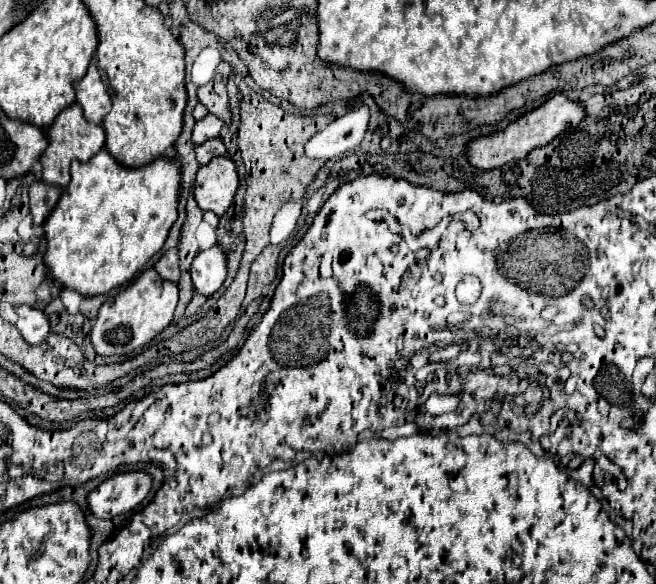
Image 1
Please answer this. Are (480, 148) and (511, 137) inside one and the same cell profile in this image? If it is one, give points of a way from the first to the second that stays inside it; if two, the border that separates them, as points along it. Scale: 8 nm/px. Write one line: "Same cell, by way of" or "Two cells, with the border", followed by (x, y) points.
Same cell, by way of (496, 148)

